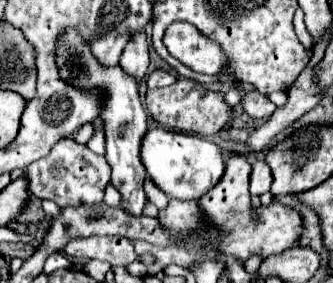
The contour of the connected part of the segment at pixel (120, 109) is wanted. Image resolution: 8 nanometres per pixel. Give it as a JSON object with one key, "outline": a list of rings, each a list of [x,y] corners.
{"outline":[[[66,30],[62,34],[60,46],[56,50],[56,66],[60,68],[60,78],[72,82],[80,90],[92,90],[92,86],[96,86],[96,90],[104,88],[104,94],[108,94],[108,102],[104,102],[104,114],[100,114],[106,132],[104,158],[112,168],[112,184],[122,194],[122,208],[128,210],[130,214],[142,214],[146,202],[142,182],[146,178],[146,172],[140,160],[140,142],[148,130],[148,122],[146,122],[146,110],[140,102],[138,82],[130,74],[124,74],[120,66],[100,66],[100,62],[96,62],[90,46],[86,46],[78,30]]]}

